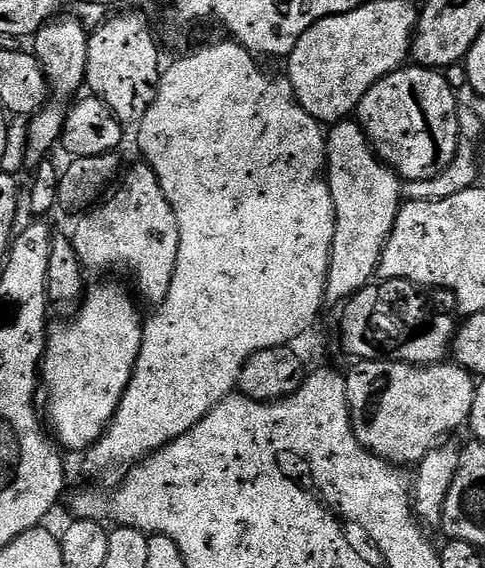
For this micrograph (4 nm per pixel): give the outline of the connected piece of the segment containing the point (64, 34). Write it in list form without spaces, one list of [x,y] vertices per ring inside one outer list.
[[[74,16],[53,18],[35,34],[33,53],[43,73],[47,75],[54,94],[50,101],[40,107],[36,114],[30,115],[28,121],[31,123],[27,126],[27,147],[24,148],[23,154],[27,157],[27,162],[31,168],[37,168],[50,155],[47,153],[54,146],[60,145],[69,103],[80,93],[80,91],[78,92],[79,89],[81,91],[84,89],[87,80],[88,37],[88,27],[84,26]]]

